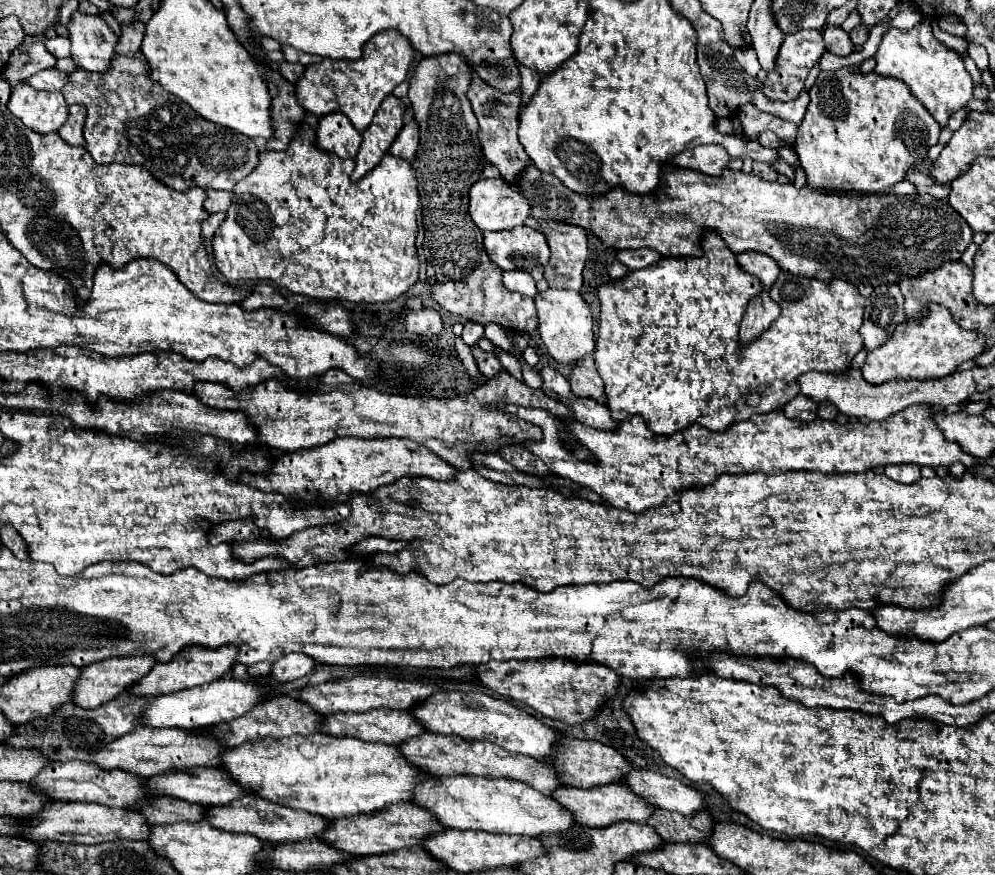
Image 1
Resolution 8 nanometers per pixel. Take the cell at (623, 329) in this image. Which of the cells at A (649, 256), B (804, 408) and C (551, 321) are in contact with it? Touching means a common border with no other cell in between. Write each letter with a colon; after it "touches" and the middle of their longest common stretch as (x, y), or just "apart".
A: touches (647, 266)
B: touches (791, 400)
C: touches (595, 345)

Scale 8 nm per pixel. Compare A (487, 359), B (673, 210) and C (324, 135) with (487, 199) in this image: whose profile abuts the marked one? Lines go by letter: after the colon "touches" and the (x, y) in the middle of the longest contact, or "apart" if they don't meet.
A: apart
B: touches (526, 199)
C: apart

